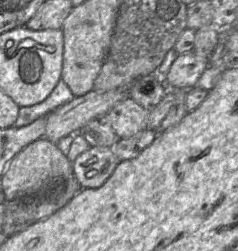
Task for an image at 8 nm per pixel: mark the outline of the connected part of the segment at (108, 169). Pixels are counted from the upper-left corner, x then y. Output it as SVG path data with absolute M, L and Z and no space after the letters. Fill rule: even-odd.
M90 147L72 165L82 188L98 189L113 174L119 162L113 153L113 147Z

